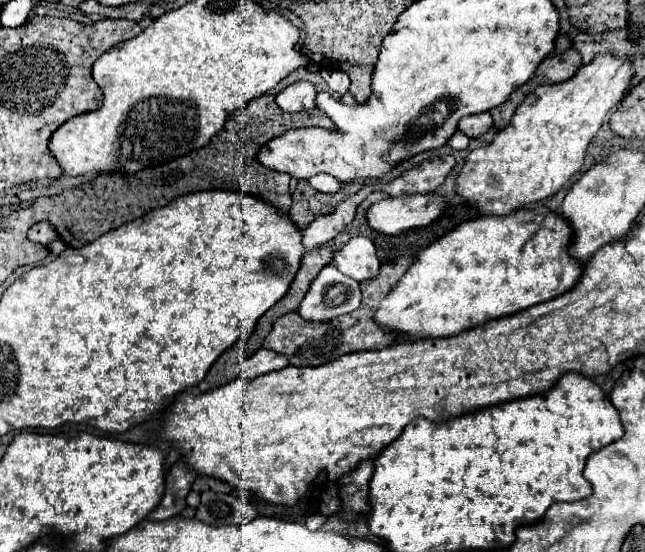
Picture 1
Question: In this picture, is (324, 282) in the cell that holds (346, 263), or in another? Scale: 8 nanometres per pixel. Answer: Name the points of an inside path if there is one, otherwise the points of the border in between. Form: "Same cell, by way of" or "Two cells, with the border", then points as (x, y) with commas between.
Two cells, with the border (332, 264), (341, 273), (352, 277), (355, 281), (359, 281), (360, 284)

